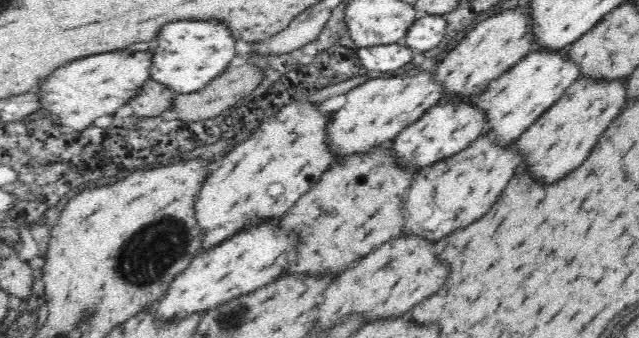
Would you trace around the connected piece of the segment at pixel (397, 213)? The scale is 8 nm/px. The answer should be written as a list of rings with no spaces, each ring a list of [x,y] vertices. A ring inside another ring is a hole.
[[[381,146],[381,148],[375,148],[373,152],[367,152],[367,154],[355,154],[355,156],[343,158],[343,160],[339,162],[339,166],[331,166],[331,170],[325,172],[325,174],[321,176],[321,180],[319,180],[317,184],[313,184],[313,188],[311,188],[305,196],[301,196],[301,200],[297,200],[297,204],[281,218],[281,228],[285,228],[287,232],[293,230],[293,232],[297,232],[297,234],[301,236],[301,242],[299,242],[299,246],[297,246],[297,258],[295,258],[295,262],[293,262],[291,266],[285,268],[287,274],[299,272],[299,274],[329,274],[329,276],[333,276],[335,272],[325,272],[325,270],[343,270],[343,268],[347,268],[347,264],[351,264],[353,260],[359,260],[361,256],[369,254],[373,248],[381,246],[381,244],[387,242],[389,238],[401,236],[403,224],[405,224],[405,222],[401,222],[401,220],[403,220],[403,196],[405,196],[405,192],[407,192],[407,188],[409,188],[407,184],[411,182],[413,172],[407,172],[403,164],[397,164],[397,162],[395,162],[395,156],[391,156],[391,154],[393,154],[391,148]]]

